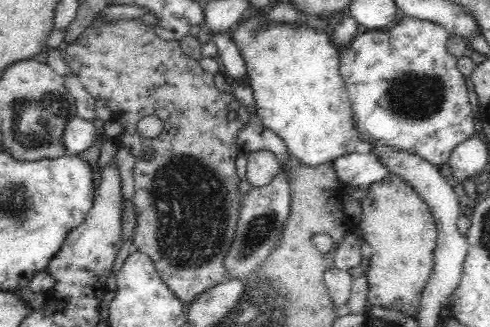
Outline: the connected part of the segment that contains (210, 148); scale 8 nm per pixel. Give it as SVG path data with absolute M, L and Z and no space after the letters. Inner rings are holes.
M97 17L92 21L92 25L86 27L86 31L78 36L63 52L64 60L69 65L70 73L73 77L78 78L84 89L95 100L106 101L106 105L112 111L111 120L118 123L122 129L122 134L117 139L120 147L130 149L130 153L134 155L134 196L130 199L133 203L133 210L135 213L135 228L133 231L133 245L138 251L146 254L154 264L159 278L168 286L168 289L182 301L182 306L187 310L190 302L194 301L198 295L204 293L206 289L218 285L224 279L226 270L223 266L224 257L230 249L231 239L234 237L236 231L236 224L238 221L238 208L241 204L242 193L238 190L240 179L236 174L235 159L240 154L240 149L237 146L237 137L239 131L248 123L249 113L244 105L241 105L233 94L227 94L216 88L214 84L214 76L202 70L200 62L189 58L183 54L179 41L166 41L155 34L152 26L148 26L139 18L133 20L116 20L114 22L104 23ZM146 115L157 115L163 121L163 129L159 136L155 138L145 138L140 135L137 130L137 123L146 117ZM146 150L153 150L155 156L153 159L144 160L142 153Z

